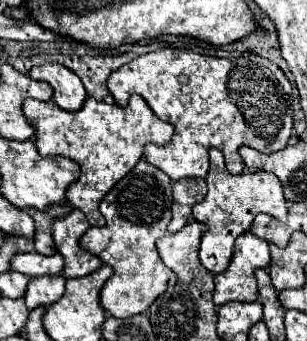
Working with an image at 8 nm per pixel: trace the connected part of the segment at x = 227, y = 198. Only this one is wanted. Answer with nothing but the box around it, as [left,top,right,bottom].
[192,148,286,275]

